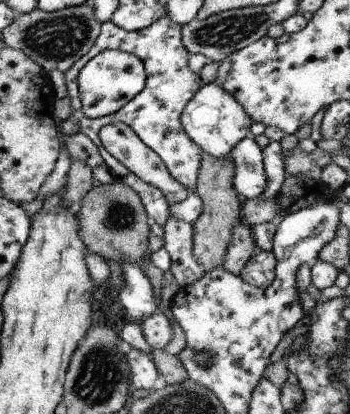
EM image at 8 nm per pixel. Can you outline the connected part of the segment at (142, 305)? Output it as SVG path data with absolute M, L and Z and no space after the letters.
M135 262L121 265L124 284L119 286L119 299L127 311L127 317L142 322L158 312L157 302L149 278Z

